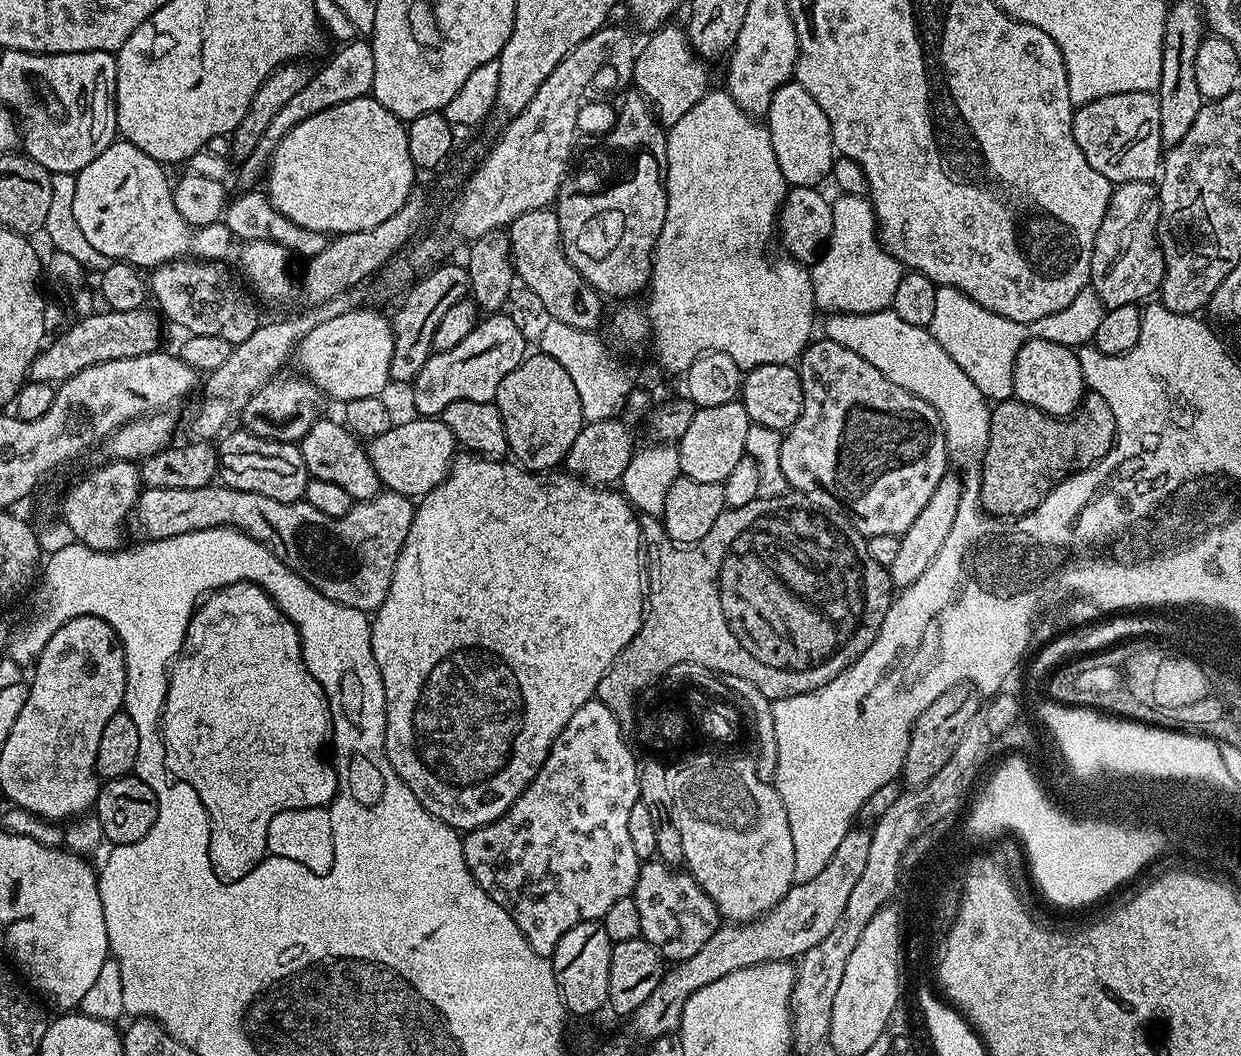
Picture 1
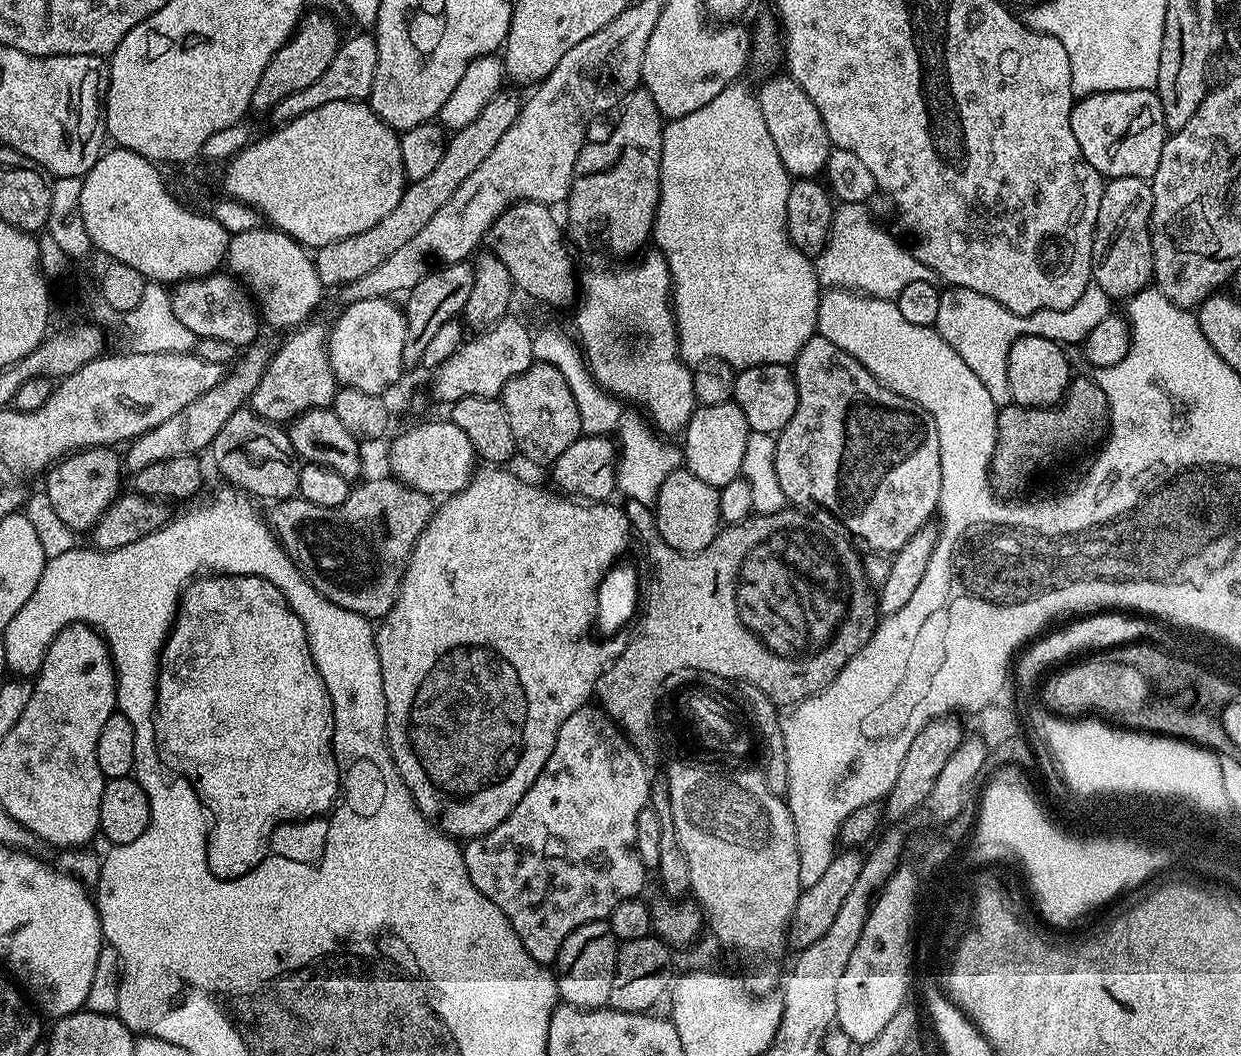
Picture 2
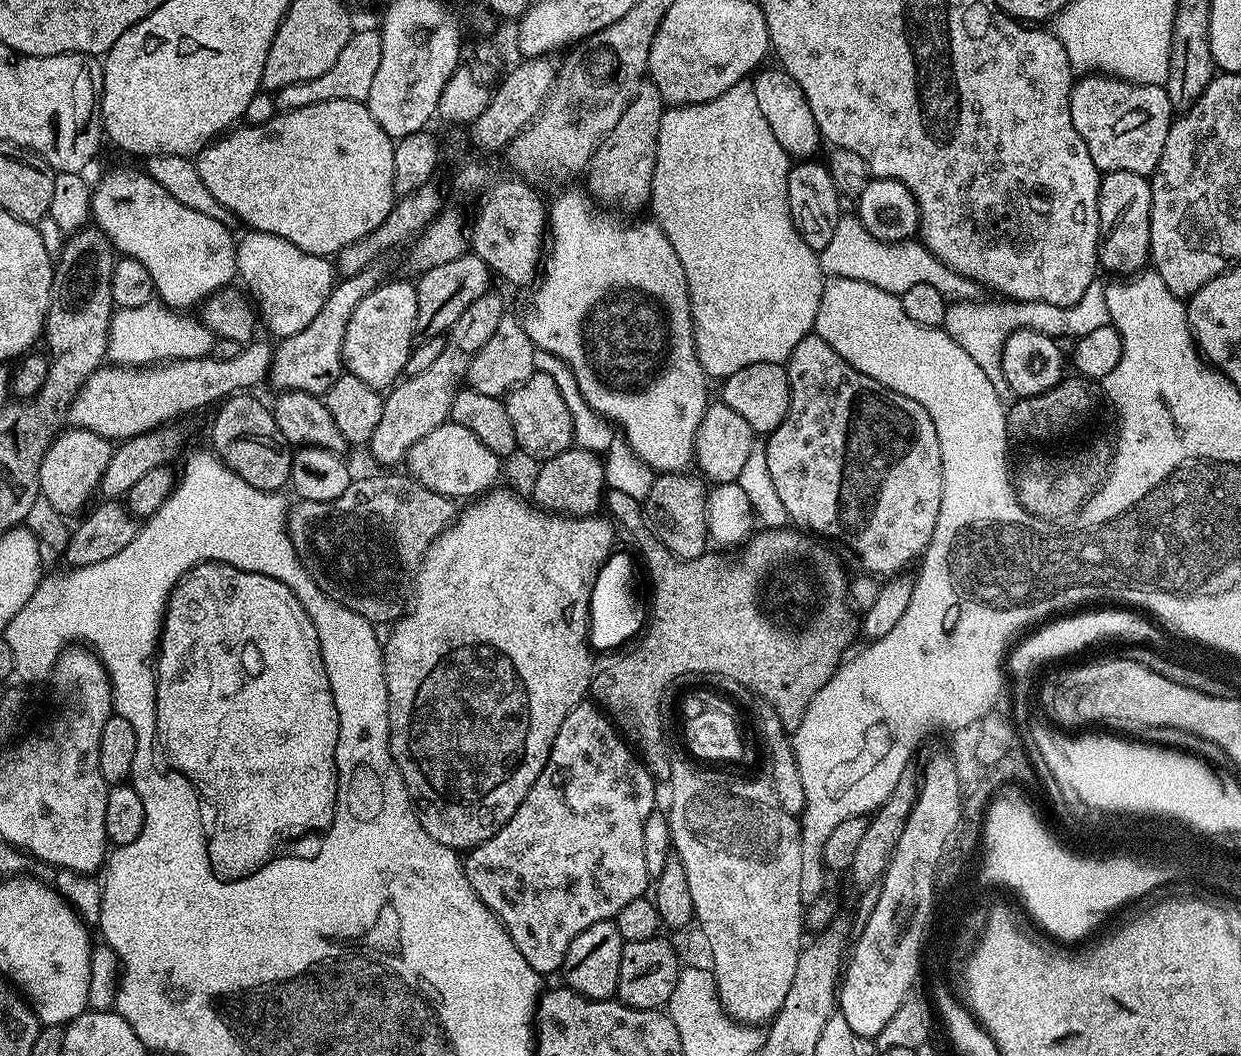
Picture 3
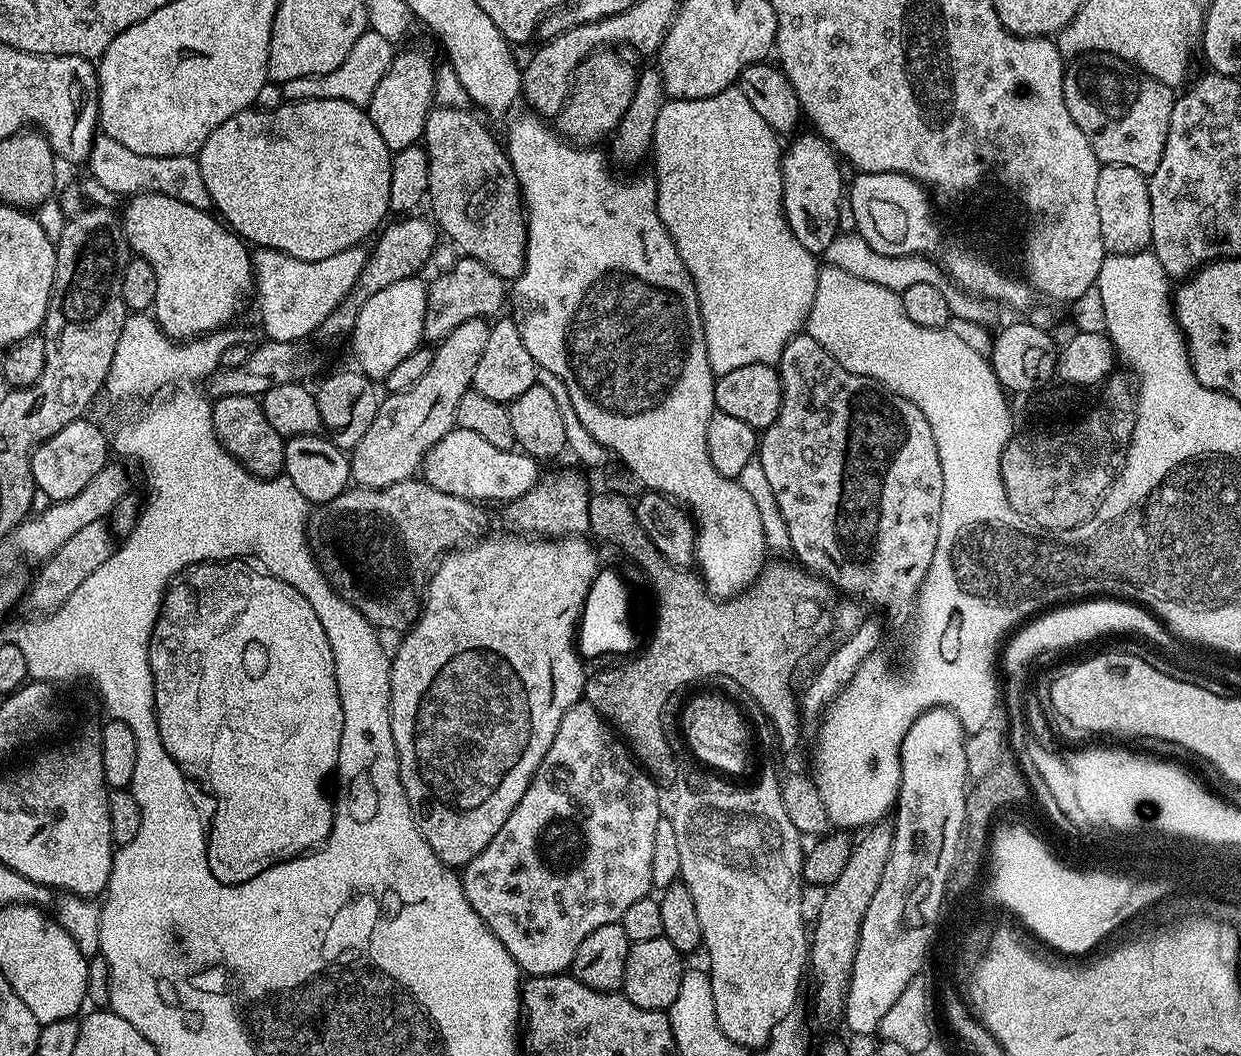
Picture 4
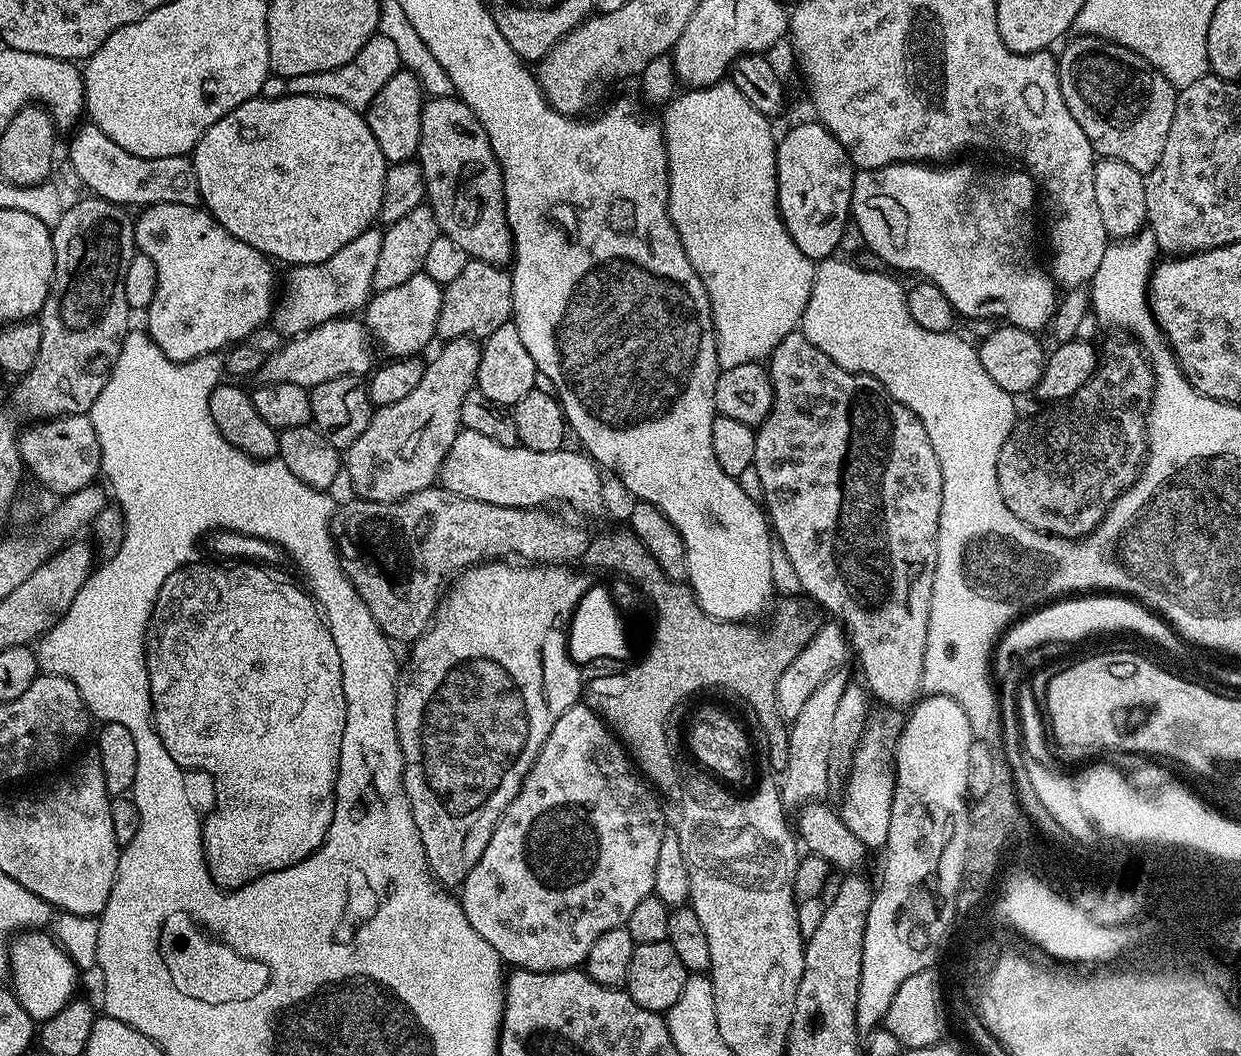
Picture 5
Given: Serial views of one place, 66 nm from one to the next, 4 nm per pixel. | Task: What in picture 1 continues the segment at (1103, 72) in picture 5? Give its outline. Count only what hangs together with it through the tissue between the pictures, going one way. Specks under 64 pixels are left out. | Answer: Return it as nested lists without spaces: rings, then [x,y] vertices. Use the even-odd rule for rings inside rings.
[[[1127,92],[1126,94],[1110,94],[1106,98],[1092,100],[1088,104],[1079,105],[1072,118],[1074,142],[1078,142],[1078,150],[1086,154],[1086,162],[1102,174],[1102,178],[1111,180],[1113,185],[1126,182],[1146,180],[1155,181],[1160,174],[1162,163],[1162,145],[1160,142],[1160,123],[1158,122],[1158,102],[1150,92]]]

